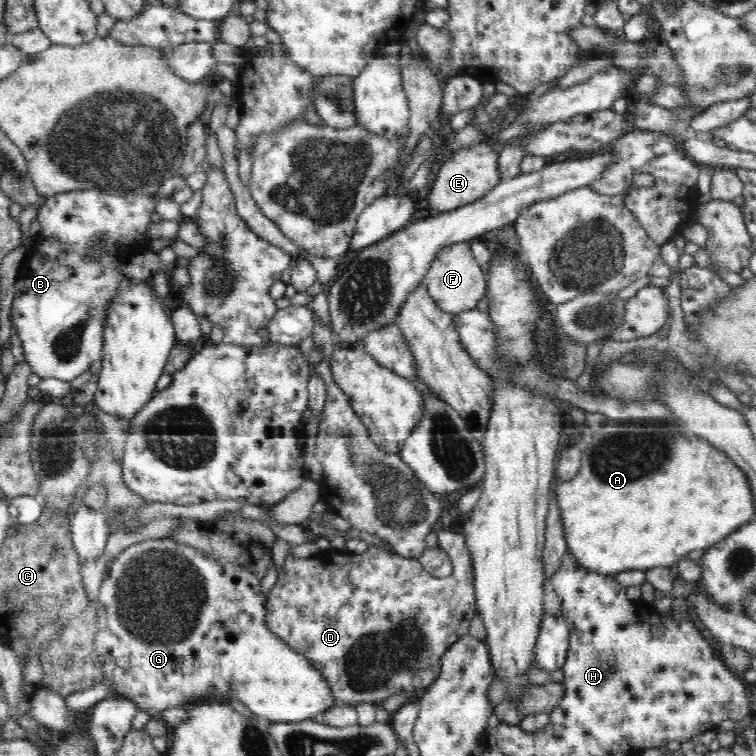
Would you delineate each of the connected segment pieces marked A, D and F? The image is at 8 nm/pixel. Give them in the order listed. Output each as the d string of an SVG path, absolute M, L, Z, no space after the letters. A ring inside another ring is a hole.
M604 426L596 434L588 434L588 446L583 448L579 474L572 480L555 483L554 491L561 514L561 525L564 527L564 539L569 551L586 570L598 574L614 575L624 570L642 570L656 567L673 567L694 550L708 549L734 533L742 525L750 522L754 514L754 497L746 475L728 459L726 453L720 452L705 443L704 439L687 434L678 434L656 426Z
M458 528L453 530L433 529L438 535L438 549L442 549L448 553L453 564L451 575L444 578L433 577L432 574L426 573L421 566L419 560L412 557L400 557L390 555L384 548L378 546L369 546L362 554L352 552L341 552L332 550L323 550L308 558L297 558L289 554L284 561L283 571L277 576L277 581L270 592L267 594L267 612L266 627L283 639L296 652L303 654L318 672L324 677L324 681L330 685L333 699L336 704L344 704L347 706L356 706L356 704L376 705L383 700L388 700L401 692L416 692L416 690L426 689L430 684L436 682L440 677L440 660L444 656L444 652L468 633L468 628L472 624L472 618L476 616L476 597L474 594L474 571L472 571L472 557L466 545L465 535Z
M458 242L452 246L442 248L431 262L423 282L432 300L444 311L458 316L464 310L478 309L478 300L484 298L487 292L486 274L476 262L471 251L471 242Z

